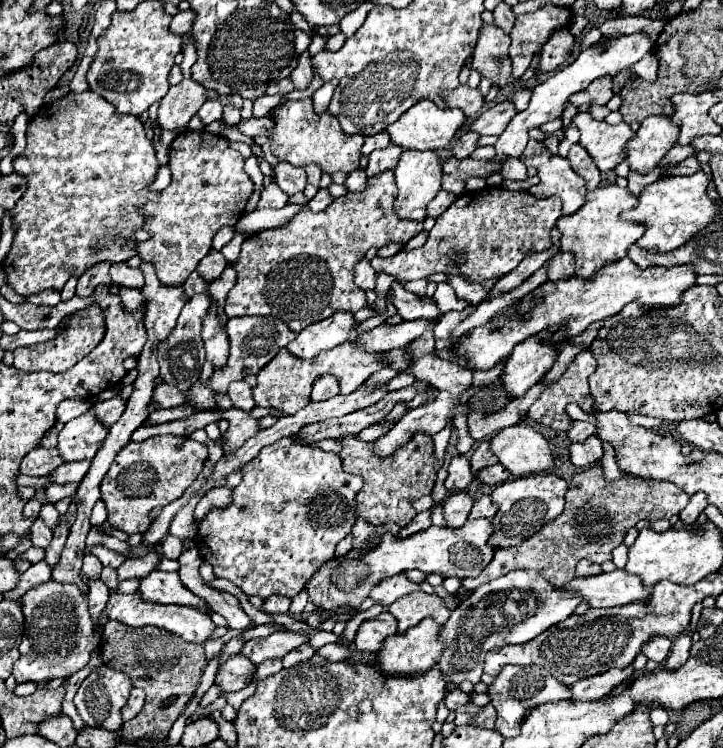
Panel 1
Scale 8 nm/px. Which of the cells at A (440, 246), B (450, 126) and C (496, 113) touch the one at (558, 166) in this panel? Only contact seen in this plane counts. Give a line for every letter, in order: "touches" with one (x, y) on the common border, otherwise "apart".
A: touches (550, 195)
B: apart
C: apart

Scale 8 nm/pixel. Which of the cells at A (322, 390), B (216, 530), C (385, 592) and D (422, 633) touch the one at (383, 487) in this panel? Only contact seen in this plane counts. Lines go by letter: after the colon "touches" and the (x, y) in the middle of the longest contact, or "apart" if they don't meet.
A: apart
B: touches (352, 474)
C: apart
D: apart

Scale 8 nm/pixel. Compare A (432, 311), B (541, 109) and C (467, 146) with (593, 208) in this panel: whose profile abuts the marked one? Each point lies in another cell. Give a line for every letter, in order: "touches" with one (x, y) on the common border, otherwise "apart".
A: apart
B: apart
C: apart

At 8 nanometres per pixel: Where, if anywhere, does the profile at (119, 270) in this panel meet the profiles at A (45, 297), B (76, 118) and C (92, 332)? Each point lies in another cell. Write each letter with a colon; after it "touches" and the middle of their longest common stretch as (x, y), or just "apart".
A: apart
B: touches (118, 262)
C: apart

